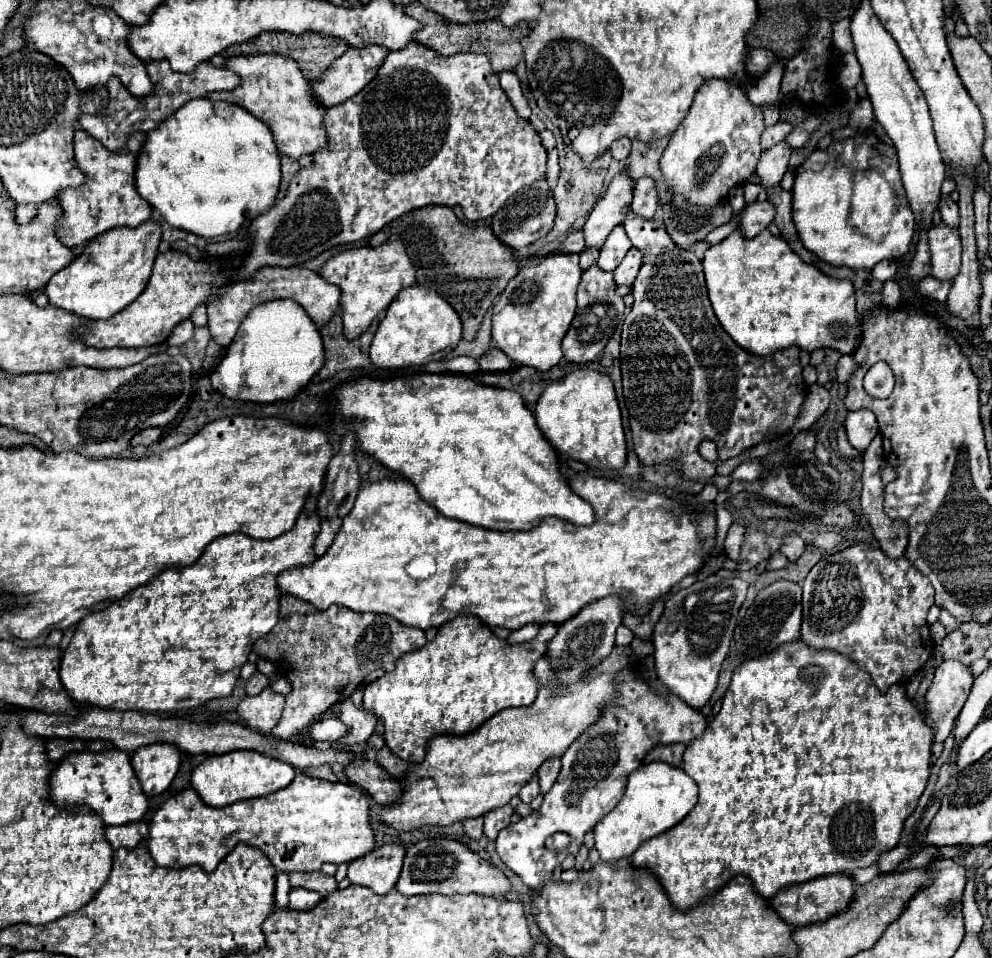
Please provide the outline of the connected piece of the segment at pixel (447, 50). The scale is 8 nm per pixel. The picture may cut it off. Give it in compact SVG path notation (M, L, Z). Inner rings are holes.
M411 3L411 5L405 5L403 7L405 15L417 19L421 23L421 29L413 35L415 41L423 43L425 47L437 51L439 55L455 55L455 53L461 53L461 51L481 51L489 57L491 61L491 69L495 73L501 73L501 71L511 71L519 65L519 61L523 61L523 49L521 49L521 37L525 37L529 33L529 27L523 25L523 27L517 27L517 29L507 29L503 27L497 19L493 21L483 21L483 23L467 23L467 25L457 25L455 29L441 19L441 15L425 9L421 3Z

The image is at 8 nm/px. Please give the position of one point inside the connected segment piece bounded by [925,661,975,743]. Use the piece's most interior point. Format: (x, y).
(951, 685)

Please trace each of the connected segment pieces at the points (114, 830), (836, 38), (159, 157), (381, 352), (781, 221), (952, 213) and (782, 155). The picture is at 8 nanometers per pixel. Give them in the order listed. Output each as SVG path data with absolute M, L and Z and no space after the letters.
M145 821L127 823L127 825L119 825L119 827L107 827L105 837L113 849L119 849L119 847L135 849L149 837L149 827Z
M841 19L833 25L833 45L835 49L847 53L847 51L853 51L853 41L851 41L851 31L849 31L849 19Z
M191 99L157 129L149 131L135 165L137 193L157 209L169 225L207 239L235 233L247 219L255 219L273 207L279 181L281 163L269 127L233 103L209 99Z
M409 287L403 289L387 307L383 321L371 343L371 363L377 369L393 371L405 367L425 367L431 361L441 361L461 339L461 319L457 311L433 289Z
M775 187L769 193L769 201L775 207L775 223L781 229L781 237L795 239L797 231L793 229L793 219L791 219L791 191L785 191L783 187Z
M941 195L941 201L939 201L939 211L941 211L941 217L947 225L951 227L957 227L959 225L959 213L957 213L957 203L949 197L949 195Z
M785 143L773 145L771 149L765 149L761 153L761 159L757 163L757 177L759 177L761 187L767 189L773 185L779 185L779 181L783 179L787 171L789 155L791 155L791 149Z

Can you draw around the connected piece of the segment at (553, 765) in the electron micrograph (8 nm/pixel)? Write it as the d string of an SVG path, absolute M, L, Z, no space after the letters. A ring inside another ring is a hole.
M549 759L549 761L545 761L541 765L541 769L537 771L539 773L539 783L541 783L541 793L547 793L553 787L553 783L555 783L555 779L559 775L559 769L561 769L559 759Z

